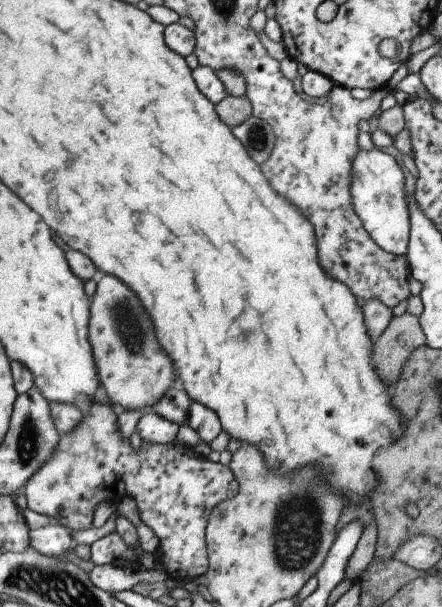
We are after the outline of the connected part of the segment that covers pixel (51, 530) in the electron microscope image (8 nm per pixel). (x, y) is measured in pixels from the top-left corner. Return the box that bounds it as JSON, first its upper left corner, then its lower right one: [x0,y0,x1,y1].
[29,524,71,556]

